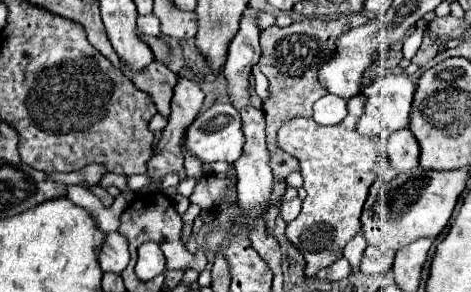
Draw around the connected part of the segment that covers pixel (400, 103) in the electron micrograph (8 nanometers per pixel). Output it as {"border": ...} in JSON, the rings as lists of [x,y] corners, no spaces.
{"border":[[[385,74],[377,80],[373,80],[373,84],[369,88],[363,90],[363,94],[367,96],[367,106],[365,106],[365,114],[361,116],[359,124],[357,124],[357,130],[363,134],[363,136],[371,136],[376,138],[381,146],[381,154],[379,154],[379,160],[375,164],[375,177],[381,177],[383,182],[387,183],[393,180],[398,172],[391,166],[387,156],[387,138],[395,132],[395,130],[401,130],[401,128],[407,128],[409,122],[411,122],[411,102],[413,102],[413,96],[415,96],[415,80],[411,78],[411,74]]]}

